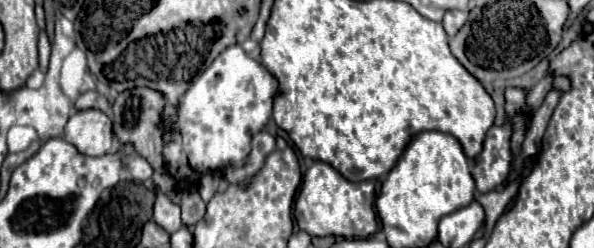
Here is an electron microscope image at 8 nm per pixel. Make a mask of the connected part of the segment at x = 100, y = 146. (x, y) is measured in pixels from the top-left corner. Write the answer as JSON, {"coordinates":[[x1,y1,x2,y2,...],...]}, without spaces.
{"coordinates":[[98,109,76,111,64,129,64,139,84,155,106,155,112,149,112,121]]}

